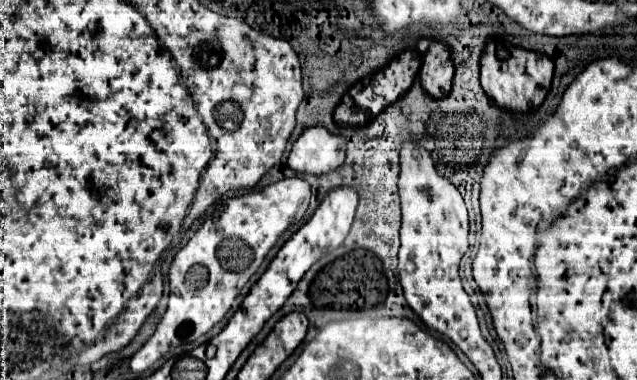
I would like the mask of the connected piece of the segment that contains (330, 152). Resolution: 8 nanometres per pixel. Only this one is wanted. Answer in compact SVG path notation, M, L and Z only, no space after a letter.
M323 126L307 128L291 148L287 166L297 174L329 174L343 166L345 140L329 134Z

